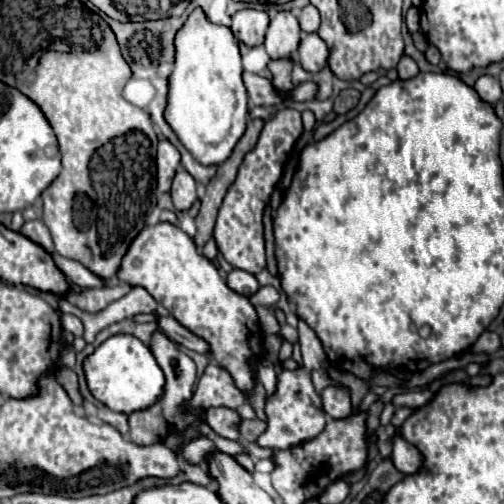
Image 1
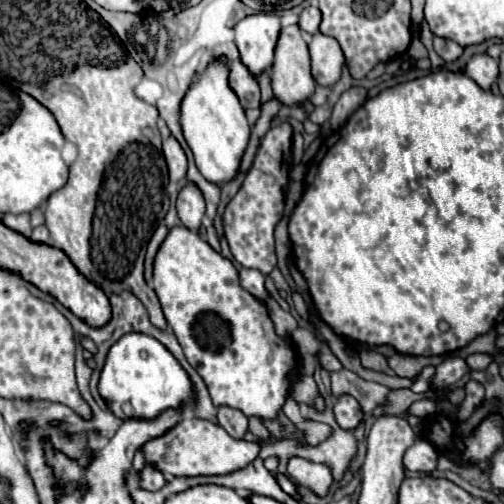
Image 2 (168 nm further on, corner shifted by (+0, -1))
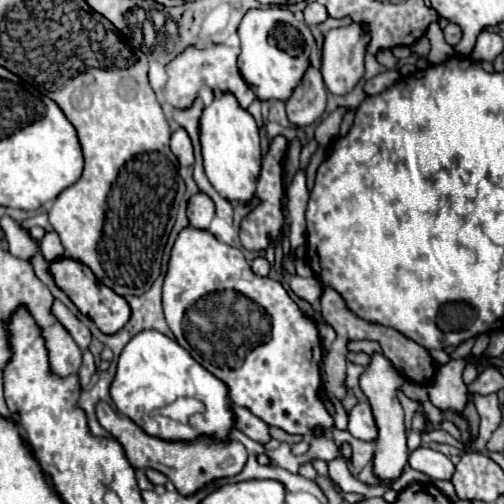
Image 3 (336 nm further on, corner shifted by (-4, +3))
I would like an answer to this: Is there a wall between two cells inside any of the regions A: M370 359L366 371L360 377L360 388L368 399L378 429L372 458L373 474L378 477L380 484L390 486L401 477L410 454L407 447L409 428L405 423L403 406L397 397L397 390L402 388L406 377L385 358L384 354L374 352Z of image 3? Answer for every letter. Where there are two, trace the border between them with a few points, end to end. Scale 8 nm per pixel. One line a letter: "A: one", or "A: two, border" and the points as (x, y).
A: one

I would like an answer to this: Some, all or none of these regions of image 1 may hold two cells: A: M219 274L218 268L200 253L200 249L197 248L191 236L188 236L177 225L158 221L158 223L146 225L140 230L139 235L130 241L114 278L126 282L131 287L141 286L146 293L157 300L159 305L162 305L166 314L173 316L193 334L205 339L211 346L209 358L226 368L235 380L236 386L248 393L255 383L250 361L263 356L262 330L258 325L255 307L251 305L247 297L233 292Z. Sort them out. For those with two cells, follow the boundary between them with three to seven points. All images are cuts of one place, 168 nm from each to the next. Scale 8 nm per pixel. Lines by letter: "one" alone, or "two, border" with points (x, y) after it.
A: one

